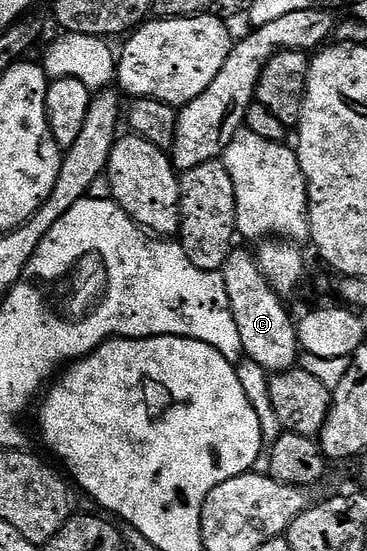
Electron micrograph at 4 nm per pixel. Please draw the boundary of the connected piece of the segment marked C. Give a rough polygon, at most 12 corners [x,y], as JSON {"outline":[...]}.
{"outline":[[237,247],[222,275],[243,355],[272,374],[298,360],[296,324]]}

